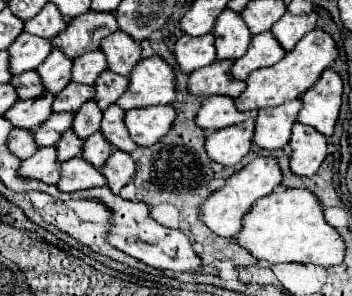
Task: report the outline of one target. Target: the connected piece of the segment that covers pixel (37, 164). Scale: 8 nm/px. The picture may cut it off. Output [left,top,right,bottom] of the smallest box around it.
[19,148,59,184]

